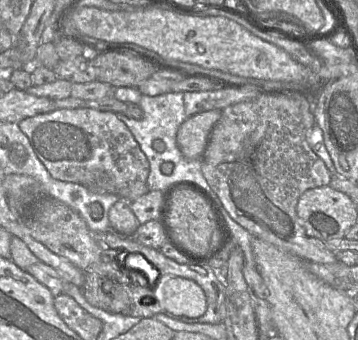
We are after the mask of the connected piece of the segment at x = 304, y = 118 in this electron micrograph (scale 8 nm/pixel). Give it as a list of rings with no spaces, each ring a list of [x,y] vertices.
[[[262,93],[253,100],[233,104],[222,110],[222,115],[210,134],[208,144],[200,160],[203,176],[209,184],[211,190],[217,195],[222,205],[221,208],[224,208],[224,210],[235,222],[248,230],[252,234],[253,238],[263,240],[303,261],[331,264],[337,262],[335,253],[331,251],[323,241],[311,237],[306,233],[305,228],[301,224],[296,212],[298,200],[305,191],[316,187],[327,186],[331,180],[330,173],[328,172],[324,162],[314,153],[306,140],[308,131],[315,124],[313,102],[312,99],[310,99],[309,93],[287,93],[282,95],[269,95]]]

